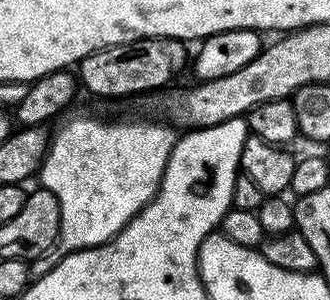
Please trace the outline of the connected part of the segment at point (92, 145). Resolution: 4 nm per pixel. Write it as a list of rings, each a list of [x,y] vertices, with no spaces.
[[[79,115],[68,123],[58,124],[60,127],[50,136],[47,156],[39,166],[37,179],[43,182],[40,183],[42,190],[53,193],[53,197],[57,197],[57,205],[61,205],[59,242],[58,249],[46,251],[38,259],[40,268],[45,269],[53,262],[59,262],[64,253],[84,251],[86,247],[100,247],[102,243],[108,243],[156,195],[177,138],[176,132],[166,122],[158,122],[106,123],[103,119]]]

